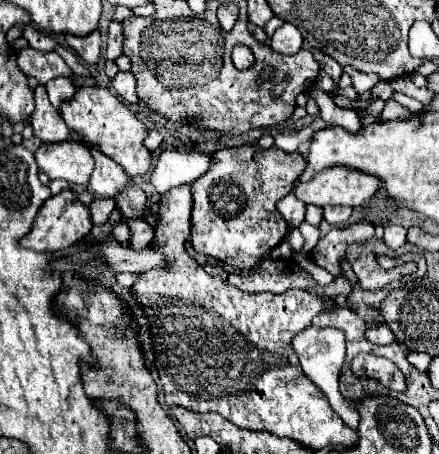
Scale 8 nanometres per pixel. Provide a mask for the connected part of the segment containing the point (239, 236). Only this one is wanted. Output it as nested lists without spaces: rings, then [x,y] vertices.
[[[242,144],[234,148],[220,148],[212,154],[210,170],[192,184],[192,234],[190,242],[198,254],[218,258],[236,270],[250,270],[262,258],[288,236],[288,224],[276,210],[276,200],[292,192],[300,174],[306,168],[306,160],[298,152],[284,152],[276,146],[260,148],[258,144]]]

